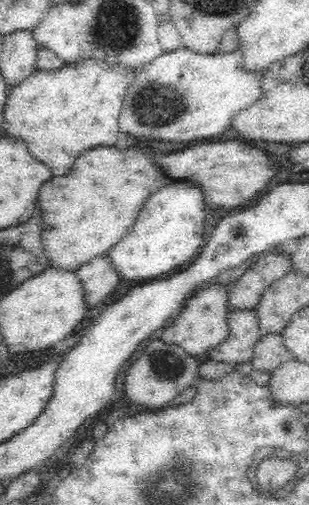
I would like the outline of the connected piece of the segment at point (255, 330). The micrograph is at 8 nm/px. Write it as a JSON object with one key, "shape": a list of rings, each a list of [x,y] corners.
{"shape":[[[233,307],[227,320],[229,320],[231,327],[231,335],[220,345],[211,348],[206,357],[218,361],[227,361],[228,363],[252,361],[255,347],[264,337],[258,307]]]}

